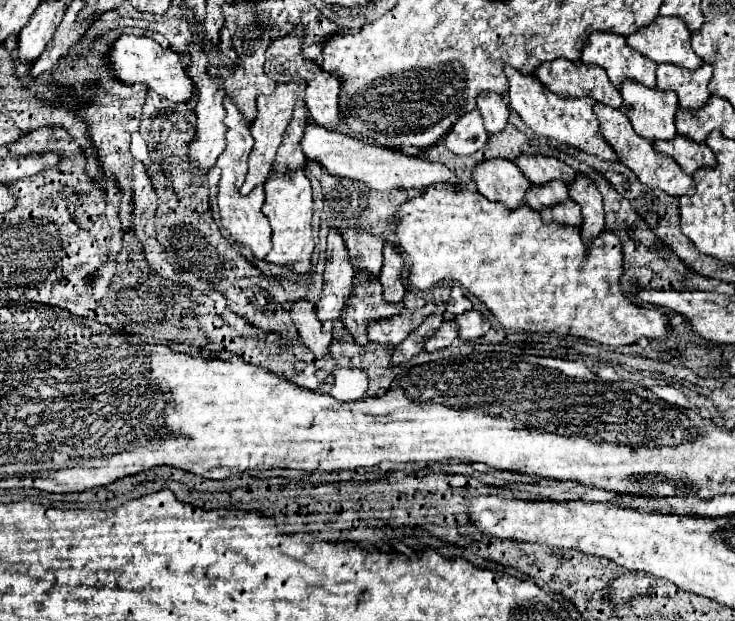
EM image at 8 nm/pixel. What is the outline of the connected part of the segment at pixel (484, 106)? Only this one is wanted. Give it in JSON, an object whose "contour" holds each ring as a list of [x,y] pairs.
{"contour":[[[482,92],[476,98],[476,108],[484,118],[484,128],[488,134],[502,132],[508,120],[508,106],[500,94],[494,92]]]}

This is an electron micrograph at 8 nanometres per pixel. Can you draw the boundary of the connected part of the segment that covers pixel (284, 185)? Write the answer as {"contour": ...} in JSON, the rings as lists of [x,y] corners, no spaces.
{"contour":[[[304,170],[286,172],[286,174],[270,174],[266,184],[266,202],[262,206],[262,212],[270,220],[272,226],[272,250],[266,256],[268,262],[290,268],[296,274],[306,276],[312,268],[312,186],[306,178]]]}

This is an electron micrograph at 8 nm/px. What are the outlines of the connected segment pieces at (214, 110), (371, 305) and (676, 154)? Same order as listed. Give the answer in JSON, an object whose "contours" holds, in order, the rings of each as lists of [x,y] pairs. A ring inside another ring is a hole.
{"contours":[[[[190,44],[190,58],[192,58],[192,62],[190,62],[188,74],[190,74],[192,82],[194,82],[196,88],[198,88],[198,104],[196,104],[196,110],[194,110],[198,120],[196,120],[196,126],[194,126],[194,136],[192,136],[192,140],[188,142],[188,156],[190,156],[190,164],[192,164],[194,168],[198,168],[200,174],[208,174],[210,168],[214,168],[216,158],[218,158],[218,156],[222,154],[222,150],[226,148],[226,140],[224,140],[224,132],[226,132],[226,124],[224,124],[224,118],[226,118],[224,98],[226,98],[226,94],[224,94],[222,84],[220,84],[218,80],[212,80],[212,78],[206,74],[208,58],[206,58],[206,54],[204,54],[198,46],[194,46],[194,44]]],[[[356,274],[354,278],[354,294],[348,300],[348,306],[344,308],[340,320],[344,322],[346,330],[354,336],[354,342],[358,346],[366,346],[366,328],[370,322],[386,320],[390,316],[396,316],[404,310],[404,304],[388,304],[382,298],[382,286],[378,278],[370,274]]],[[[676,136],[674,140],[668,140],[668,142],[662,142],[658,140],[654,144],[654,148],[660,152],[660,154],[668,154],[672,156],[678,166],[686,172],[686,174],[694,174],[698,168],[714,168],[714,152],[706,146],[706,144],[698,144],[686,136]]]]}

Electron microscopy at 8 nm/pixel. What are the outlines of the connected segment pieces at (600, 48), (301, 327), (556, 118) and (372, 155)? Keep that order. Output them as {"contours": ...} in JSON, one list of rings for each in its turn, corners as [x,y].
{"contours":[[[[594,32],[582,50],[582,62],[604,68],[616,88],[626,80],[656,88],[656,64],[634,52],[624,36]]],[[[300,300],[292,306],[290,314],[292,322],[298,328],[302,344],[308,346],[316,358],[324,358],[332,344],[332,332],[324,332],[322,322],[316,318],[316,312],[312,310],[312,304]]],[[[506,66],[504,72],[506,72],[508,84],[510,84],[510,90],[508,90],[510,108],[514,112],[518,112],[518,116],[532,128],[532,132],[538,138],[550,138],[550,140],[564,142],[564,144],[568,144],[568,146],[572,146],[576,150],[582,150],[586,154],[598,156],[598,158],[608,160],[608,162],[618,160],[616,152],[610,148],[610,144],[600,134],[598,120],[596,120],[596,116],[592,112],[592,108],[594,108],[592,98],[576,98],[576,100],[558,98],[556,94],[546,90],[538,82],[536,76],[524,76],[518,70],[514,70],[512,66]]],[[[314,122],[306,124],[300,146],[306,154],[306,160],[318,162],[322,168],[328,170],[328,174],[338,176],[338,178],[348,178],[354,182],[362,182],[368,188],[374,188],[380,192],[388,192],[390,188],[410,190],[410,188],[428,188],[428,186],[440,186],[440,184],[458,186],[456,174],[450,168],[446,168],[444,164],[428,162],[418,156],[408,156],[408,154],[404,154],[400,150],[392,150],[392,148],[370,146],[358,138],[326,130]]]]}

